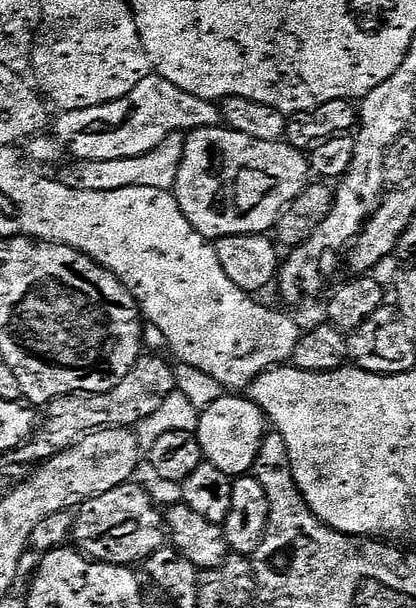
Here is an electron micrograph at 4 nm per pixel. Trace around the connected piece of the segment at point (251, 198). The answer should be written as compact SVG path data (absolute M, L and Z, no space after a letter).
M227 125L197 127L184 140L182 165L178 169L174 194L186 221L202 238L215 241L231 235L263 235L271 232L284 212L310 183L310 163L300 151L284 141L247 135Z

